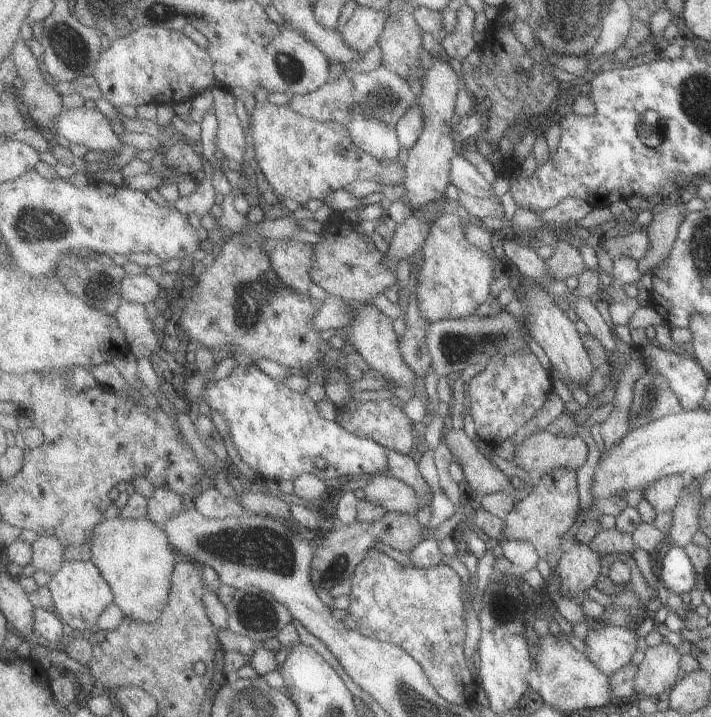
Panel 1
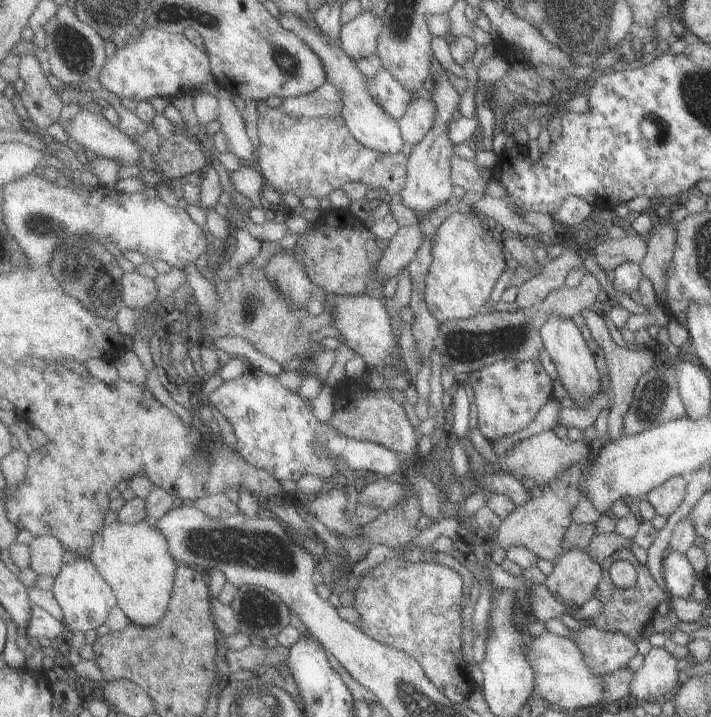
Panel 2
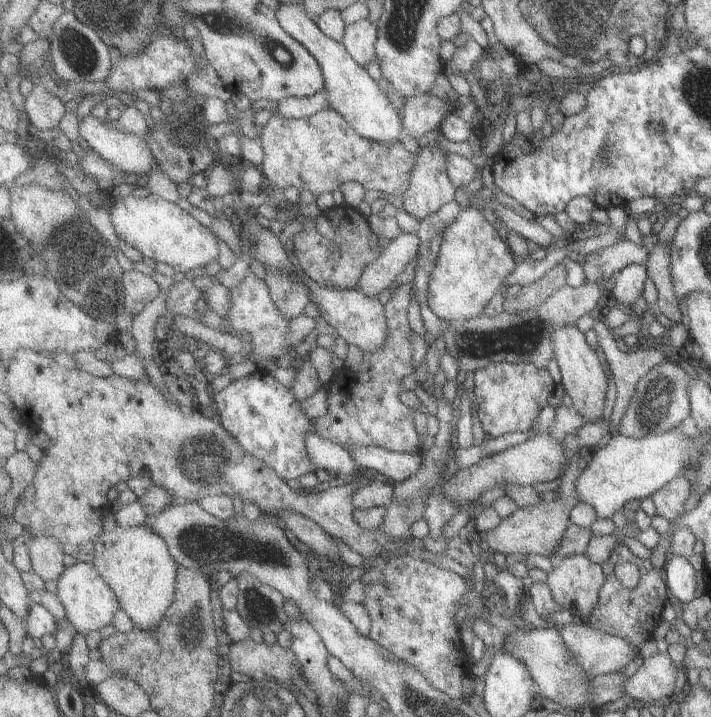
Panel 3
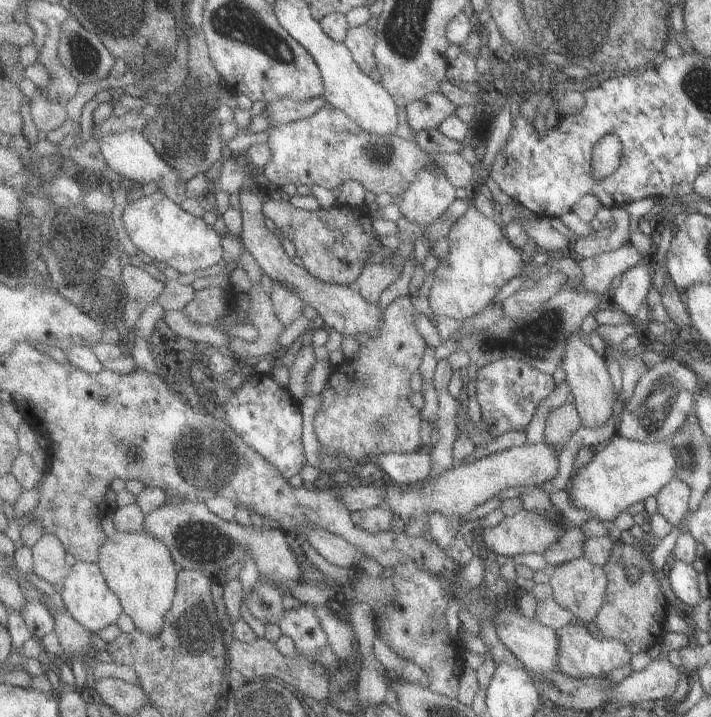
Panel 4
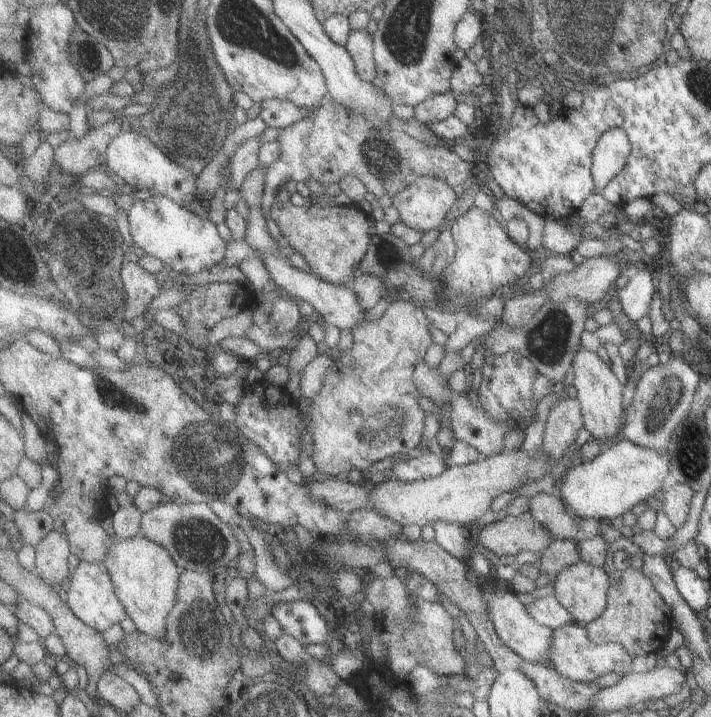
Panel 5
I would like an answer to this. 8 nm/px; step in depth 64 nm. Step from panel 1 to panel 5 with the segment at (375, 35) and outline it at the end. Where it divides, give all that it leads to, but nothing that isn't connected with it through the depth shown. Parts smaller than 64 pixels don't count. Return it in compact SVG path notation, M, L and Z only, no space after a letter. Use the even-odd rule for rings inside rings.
M353 30L347 40L347 50L355 58L355 66L359 66L359 76L363 76L363 80L371 82L379 76L375 62L375 34L371 30Z

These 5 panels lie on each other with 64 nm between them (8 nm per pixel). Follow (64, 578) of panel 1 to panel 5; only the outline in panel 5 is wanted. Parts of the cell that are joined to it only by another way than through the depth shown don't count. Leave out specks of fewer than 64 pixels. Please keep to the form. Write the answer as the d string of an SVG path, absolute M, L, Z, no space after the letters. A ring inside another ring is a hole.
M79 562L69 576L69 588L65 590L67 598L65 604L67 608L89 628L97 630L99 634L109 630L111 626L119 624L127 616L127 608L123 602L119 602L119 596L115 594L115 588L111 584L111 576L103 564L89 564L89 562Z

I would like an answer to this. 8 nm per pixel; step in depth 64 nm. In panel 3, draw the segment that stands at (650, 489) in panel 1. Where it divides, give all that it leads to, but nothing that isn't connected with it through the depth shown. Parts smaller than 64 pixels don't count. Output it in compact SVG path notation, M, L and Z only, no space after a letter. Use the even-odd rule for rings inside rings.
M677 476L675 480L671 480L671 484L665 484L663 488L659 488L659 492L653 492L649 498L657 508L657 516L663 516L671 522L683 512L683 506L689 496L691 496L689 478Z

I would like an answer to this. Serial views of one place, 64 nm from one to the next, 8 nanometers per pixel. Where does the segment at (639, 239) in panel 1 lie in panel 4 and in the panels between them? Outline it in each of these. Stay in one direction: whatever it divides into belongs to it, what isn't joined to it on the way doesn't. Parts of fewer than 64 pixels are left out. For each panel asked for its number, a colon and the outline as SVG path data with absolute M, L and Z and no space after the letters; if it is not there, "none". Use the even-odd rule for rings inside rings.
2: M629 234L625 238L609 238L597 248L591 248L591 254L603 266L603 270L615 270L619 264L631 260L641 266L645 254L649 252L649 240L641 234Z
3: M623 238L611 246L599 248L593 254L589 254L589 258L585 262L585 274L587 274L587 278L595 280L597 284L601 284L605 288L605 282L609 280L609 276L615 276L621 268L625 268L629 264L645 266L647 256L649 256L649 252L643 246L643 242L635 244L627 238Z
4: M631 242L609 250L595 254L587 260L583 260L579 266L583 268L583 282L579 288L599 292L601 296L609 298L611 294L611 282L627 272L631 266L641 266L647 264L649 256L641 254Z

